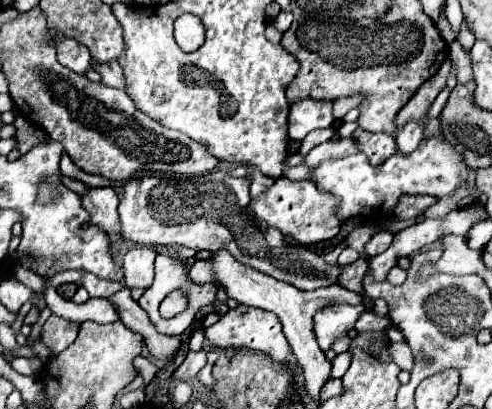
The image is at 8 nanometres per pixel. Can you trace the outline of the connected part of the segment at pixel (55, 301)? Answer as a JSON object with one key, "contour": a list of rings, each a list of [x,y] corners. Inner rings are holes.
{"contour":[[[43,279],[43,295],[45,295],[45,303],[47,307],[65,319],[71,321],[95,321],[95,323],[113,323],[115,319],[119,319],[115,307],[111,307],[111,303],[107,303],[107,299],[89,299],[81,305],[73,303],[73,301],[65,301],[63,297],[57,295],[55,287],[49,283],[49,279]]]}

